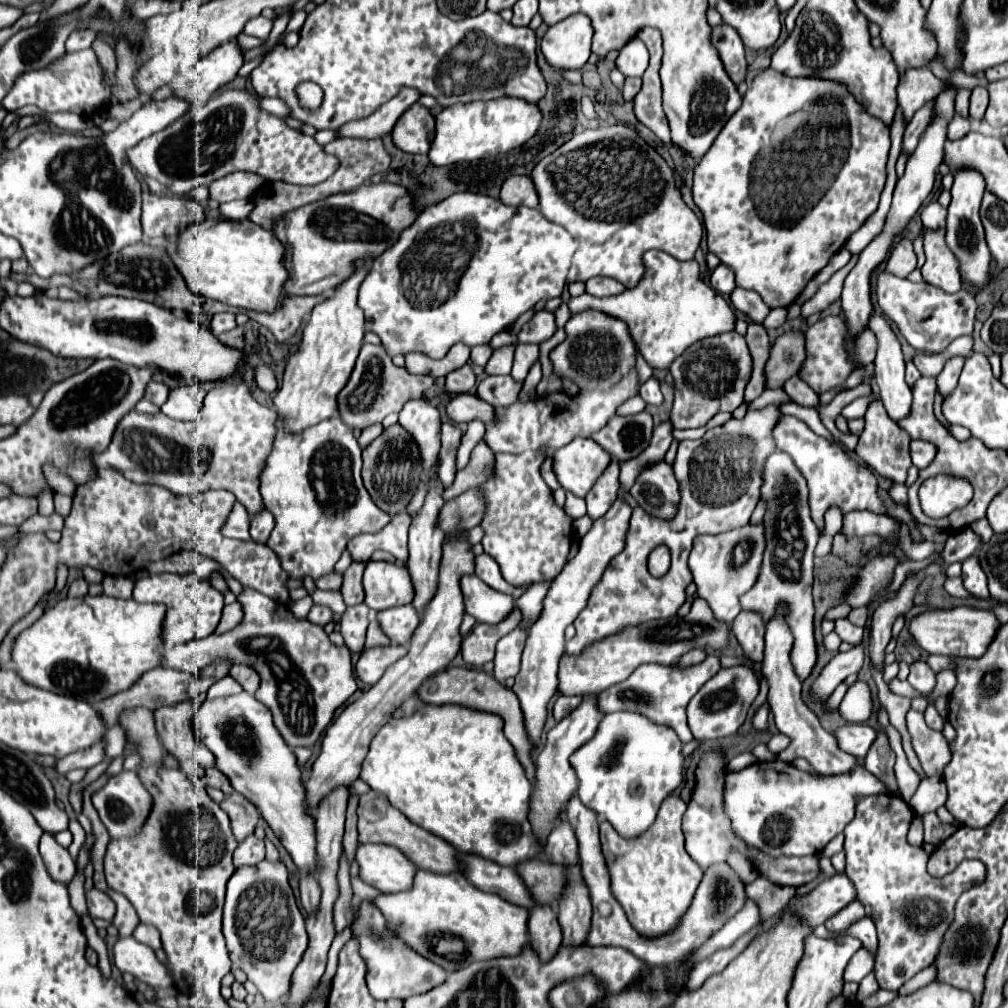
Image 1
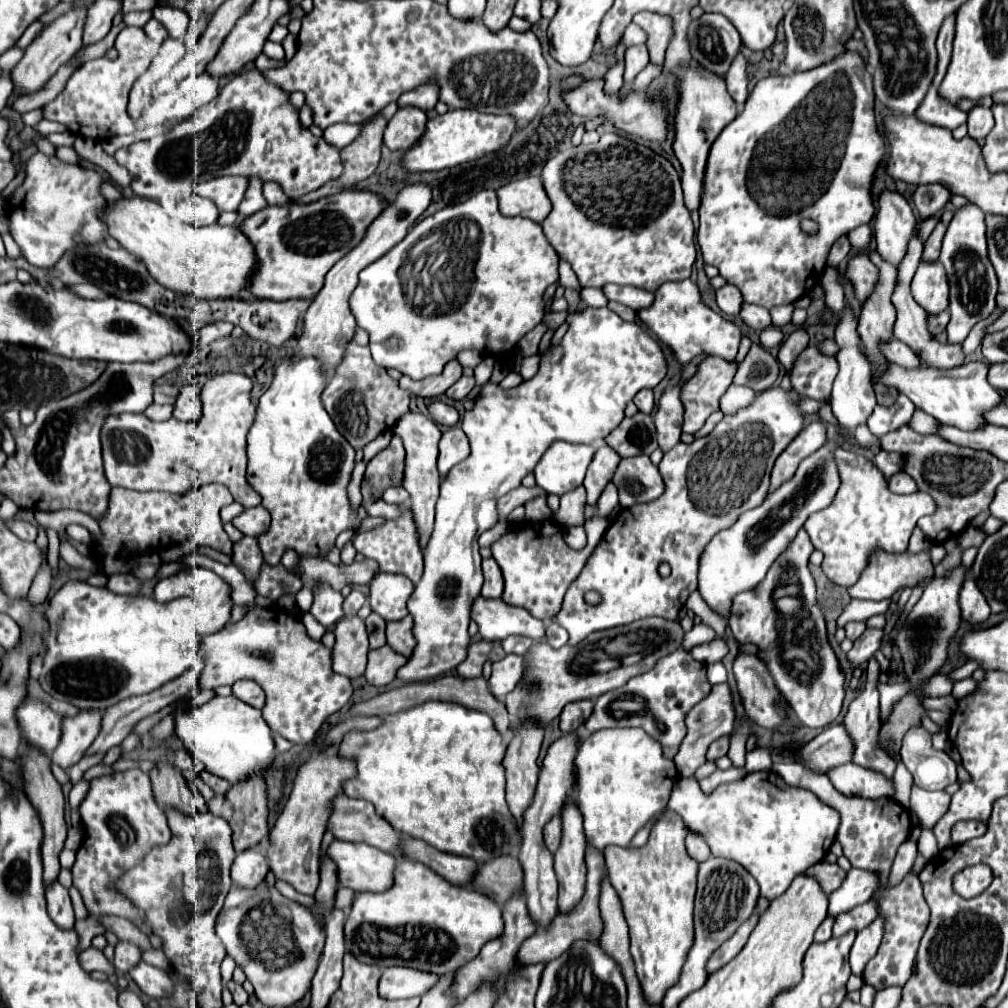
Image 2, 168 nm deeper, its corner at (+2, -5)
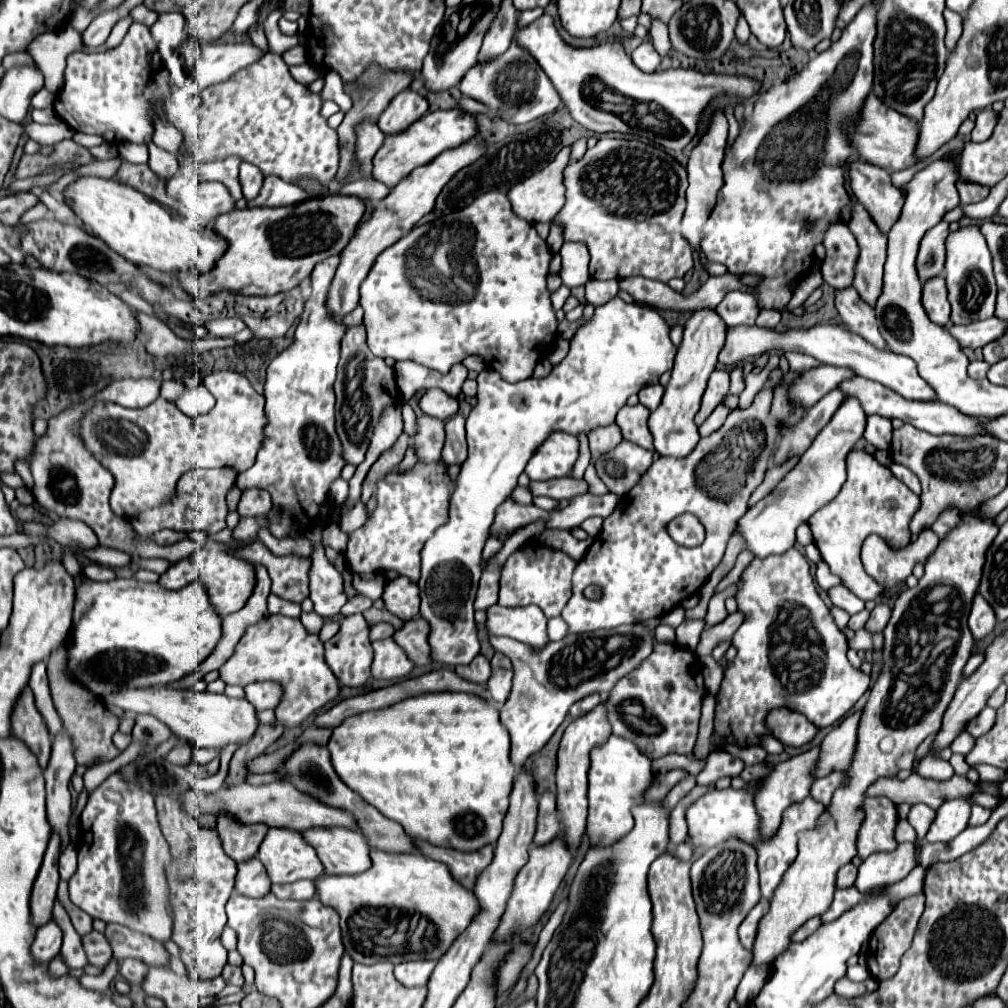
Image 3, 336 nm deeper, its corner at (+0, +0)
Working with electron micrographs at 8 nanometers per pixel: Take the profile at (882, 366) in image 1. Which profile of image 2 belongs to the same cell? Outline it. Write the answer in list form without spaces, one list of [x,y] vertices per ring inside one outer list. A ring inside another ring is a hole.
[[[871,250],[869,258],[877,266],[879,276],[875,290],[861,306],[857,332],[867,346],[871,358],[885,366],[889,362],[879,354],[879,342],[891,340],[891,326],[895,322],[895,308],[891,306],[891,290],[895,288],[895,266],[891,262],[885,262],[877,254],[877,250]]]

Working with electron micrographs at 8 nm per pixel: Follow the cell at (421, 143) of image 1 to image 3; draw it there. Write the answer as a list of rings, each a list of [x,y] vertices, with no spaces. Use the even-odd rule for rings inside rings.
[[[405,89],[389,103],[377,125],[385,135],[397,135],[403,133],[415,121],[419,121],[419,117],[423,117],[427,109],[427,99],[421,93]]]

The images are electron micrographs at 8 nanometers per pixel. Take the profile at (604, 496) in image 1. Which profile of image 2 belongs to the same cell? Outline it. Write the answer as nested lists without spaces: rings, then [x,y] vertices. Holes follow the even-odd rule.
[[[603,444],[595,450],[595,456],[589,464],[589,470],[587,470],[587,476],[583,482],[583,486],[587,490],[587,502],[591,506],[597,504],[599,494],[611,482],[611,474],[615,472],[617,464],[619,464],[619,454],[615,454],[615,450],[611,450],[607,444]]]

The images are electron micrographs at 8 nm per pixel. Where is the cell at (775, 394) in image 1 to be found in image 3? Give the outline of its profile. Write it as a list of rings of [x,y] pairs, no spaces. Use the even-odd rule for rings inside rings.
[[[851,377],[849,381],[843,381],[839,385],[839,389],[847,395],[855,395],[861,401],[867,415],[883,415],[883,417],[891,417],[891,419],[897,417],[903,423],[909,423],[909,425],[923,429],[927,433],[933,433],[933,435],[961,435],[961,437],[989,435],[989,431],[983,427],[981,421],[961,413],[959,409],[953,409],[951,405],[945,405],[941,401],[911,401],[911,399],[905,399],[899,393],[883,387],[877,381],[869,381],[863,377]]]

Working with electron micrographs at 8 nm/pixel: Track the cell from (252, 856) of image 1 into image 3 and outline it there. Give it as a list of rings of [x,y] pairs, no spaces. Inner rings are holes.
[[[257,857],[253,861],[237,863],[237,877],[235,877],[235,891],[247,897],[263,897],[271,889],[271,881],[265,873],[265,867]]]

